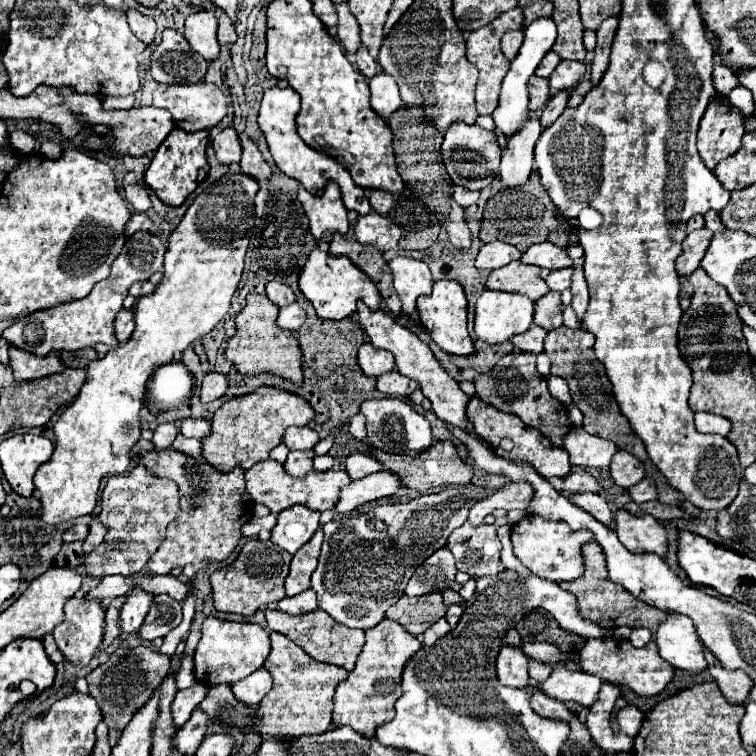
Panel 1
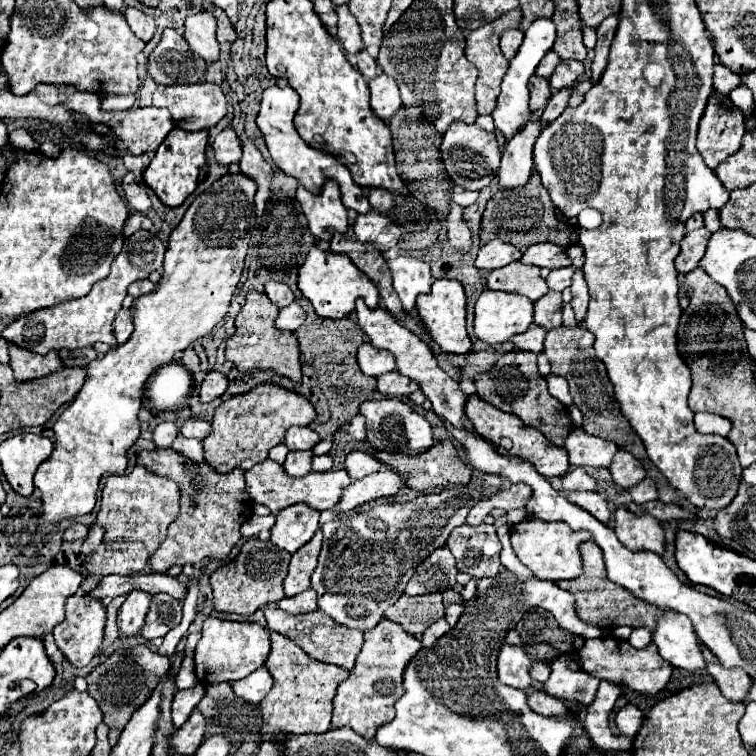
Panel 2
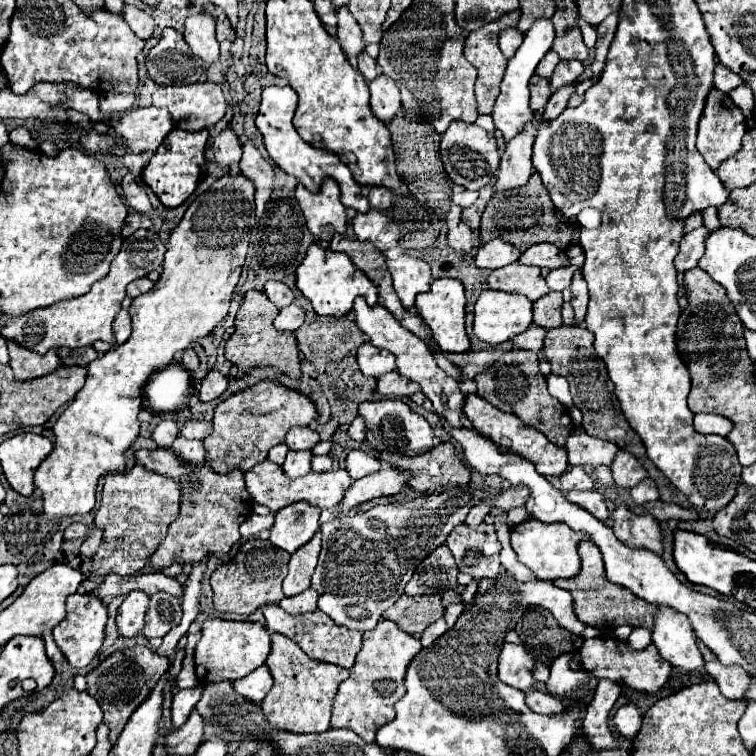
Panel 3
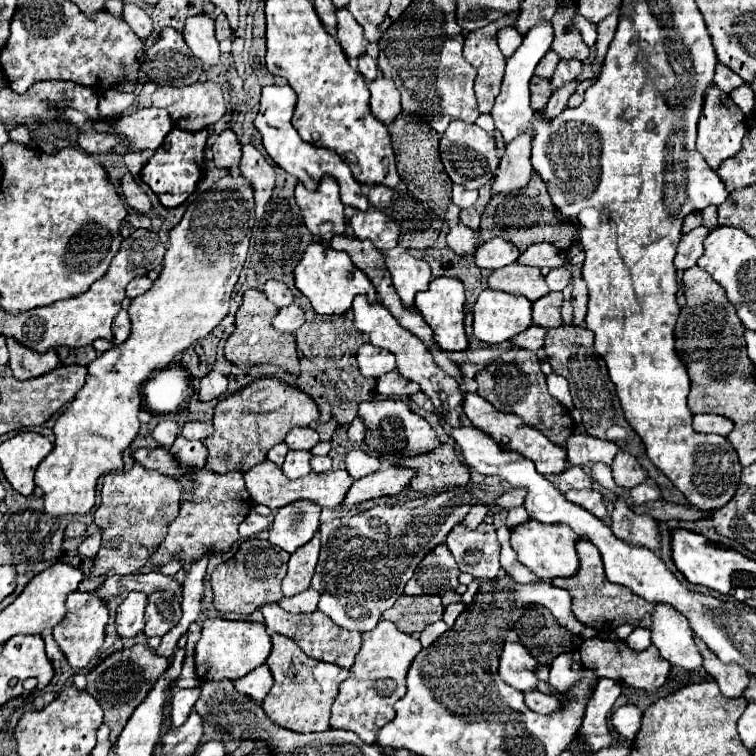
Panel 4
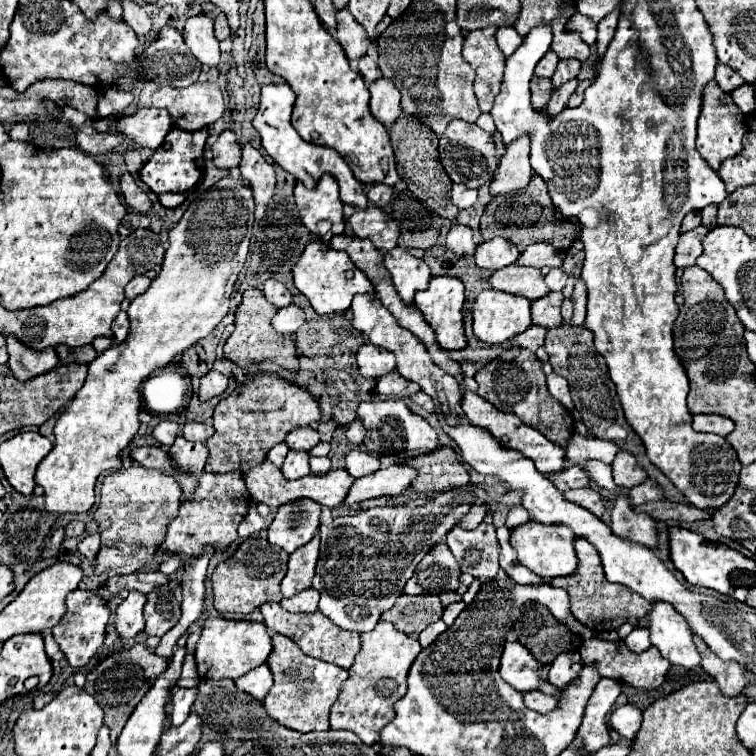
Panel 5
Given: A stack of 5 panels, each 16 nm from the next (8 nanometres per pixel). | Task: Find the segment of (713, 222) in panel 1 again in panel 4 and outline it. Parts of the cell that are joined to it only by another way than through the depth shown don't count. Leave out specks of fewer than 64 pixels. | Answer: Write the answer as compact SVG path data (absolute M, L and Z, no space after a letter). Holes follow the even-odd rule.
M708 206L704 212L702 212L702 218L704 218L704 226L708 230L716 230L720 224L718 224L718 214L716 214L716 208L714 206Z

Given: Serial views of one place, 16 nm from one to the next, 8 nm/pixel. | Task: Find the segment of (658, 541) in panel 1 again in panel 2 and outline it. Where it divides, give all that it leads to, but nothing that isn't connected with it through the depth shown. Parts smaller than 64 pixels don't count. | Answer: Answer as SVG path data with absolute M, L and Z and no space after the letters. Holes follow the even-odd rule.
M620 506L614 512L614 532L630 550L648 550L658 556L662 556L666 550L664 528L648 514L636 516Z

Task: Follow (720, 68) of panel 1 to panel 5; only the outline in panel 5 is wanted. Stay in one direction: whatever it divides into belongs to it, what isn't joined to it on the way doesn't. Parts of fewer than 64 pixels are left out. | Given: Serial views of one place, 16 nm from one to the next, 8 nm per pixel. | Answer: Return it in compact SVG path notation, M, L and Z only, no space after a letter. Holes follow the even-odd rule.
M724 64L716 66L716 76L714 76L716 84L724 90L724 92L732 92L734 88L742 86L744 80L740 80L740 76L736 76L736 72L732 72L732 68L724 68Z

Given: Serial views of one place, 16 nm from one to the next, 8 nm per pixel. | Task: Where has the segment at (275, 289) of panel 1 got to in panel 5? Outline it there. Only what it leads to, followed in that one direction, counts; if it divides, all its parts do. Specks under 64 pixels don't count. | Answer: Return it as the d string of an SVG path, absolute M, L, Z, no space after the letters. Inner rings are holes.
M268 280L264 284L264 296L276 306L276 308L284 308L284 306L290 306L292 304L292 294L290 290L278 282L278 280Z

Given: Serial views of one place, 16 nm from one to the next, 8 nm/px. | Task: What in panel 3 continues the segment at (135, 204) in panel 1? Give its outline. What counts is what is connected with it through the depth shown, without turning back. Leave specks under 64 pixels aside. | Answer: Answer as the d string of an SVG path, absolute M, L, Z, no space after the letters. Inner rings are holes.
M128 172L128 174L124 176L124 180L122 180L122 190L124 190L124 198L126 198L126 202L128 202L128 206L130 206L132 210L144 214L144 212L148 212L148 210L152 208L146 190L136 182L136 178L134 178L132 172Z

